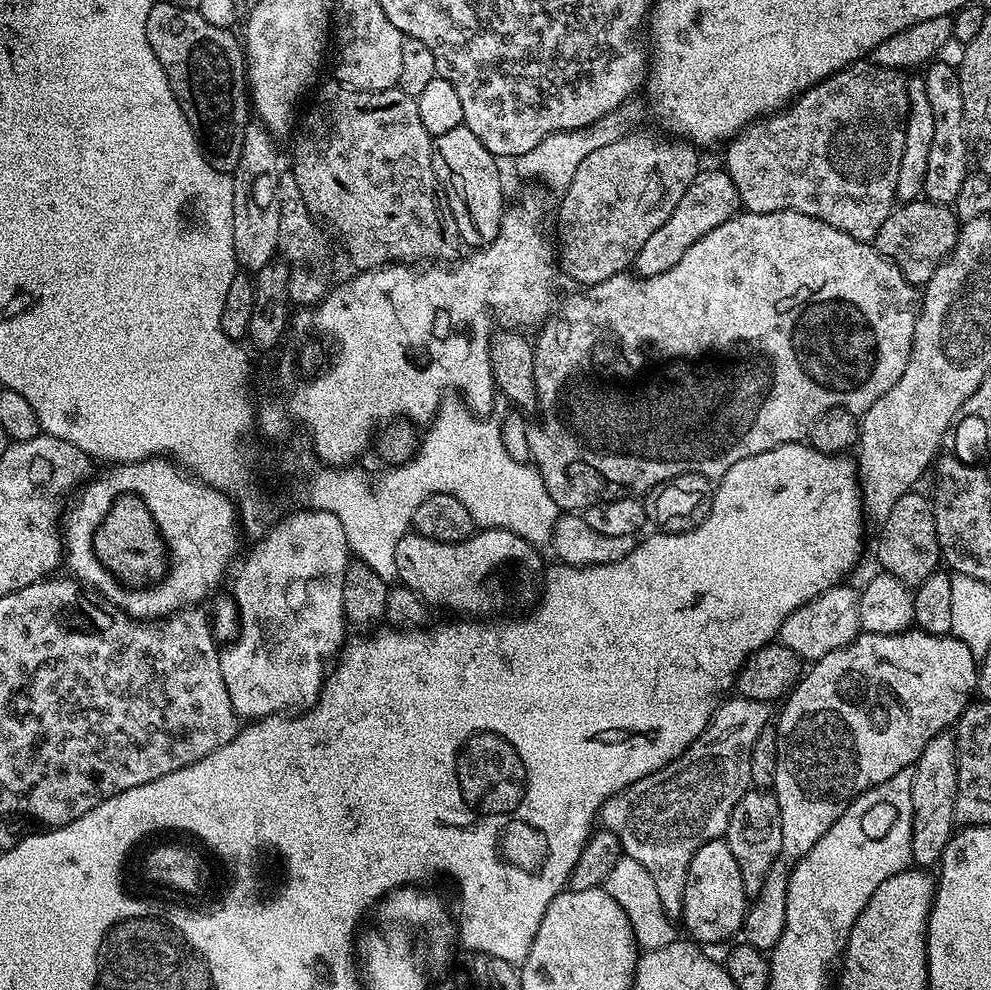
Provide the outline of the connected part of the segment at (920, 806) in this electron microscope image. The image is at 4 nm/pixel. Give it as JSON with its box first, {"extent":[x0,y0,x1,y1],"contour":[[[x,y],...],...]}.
{"extent":[912,731,958,866],"contour":[[[951,731],[939,732],[922,750],[920,759],[914,765],[912,777],[912,860],[917,865],[928,866],[941,859],[944,847],[953,839],[952,824],[956,818],[956,758],[958,755],[958,740]]]}

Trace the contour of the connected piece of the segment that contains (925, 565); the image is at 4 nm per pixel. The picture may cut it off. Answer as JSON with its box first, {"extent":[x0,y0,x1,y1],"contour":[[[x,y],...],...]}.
{"extent":[876,490,942,589],"contour":[[[909,490],[895,497],[892,509],[888,512],[888,521],[884,524],[884,533],[880,536],[880,545],[876,556],[885,573],[908,585],[909,589],[919,588],[930,574],[934,574],[942,564],[942,549],[936,537],[936,514],[931,499],[919,496],[916,490]]]}

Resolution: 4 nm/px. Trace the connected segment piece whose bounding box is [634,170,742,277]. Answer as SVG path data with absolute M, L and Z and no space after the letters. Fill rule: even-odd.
M727 170L697 171L694 182L690 182L686 194L682 194L682 202L678 202L674 214L658 230L654 230L654 234L650 236L646 246L636 256L635 271L641 277L662 274L670 266L677 264L682 258L682 254L686 254L686 250L690 250L690 246L694 246L694 242L698 242L703 236L710 234L710 230L714 230L732 219L741 211L741 208L740 191Z

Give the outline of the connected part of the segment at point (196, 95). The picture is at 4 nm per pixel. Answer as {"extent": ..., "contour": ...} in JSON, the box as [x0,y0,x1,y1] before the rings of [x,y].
{"extent":[146,2,250,174],"contour":[[[174,2],[153,3],[146,18],[146,38],[164,67],[172,93],[196,129],[212,165],[229,174],[240,168],[244,139],[250,130],[246,52],[241,41],[232,35],[229,29],[210,26],[197,9],[179,8]]]}

